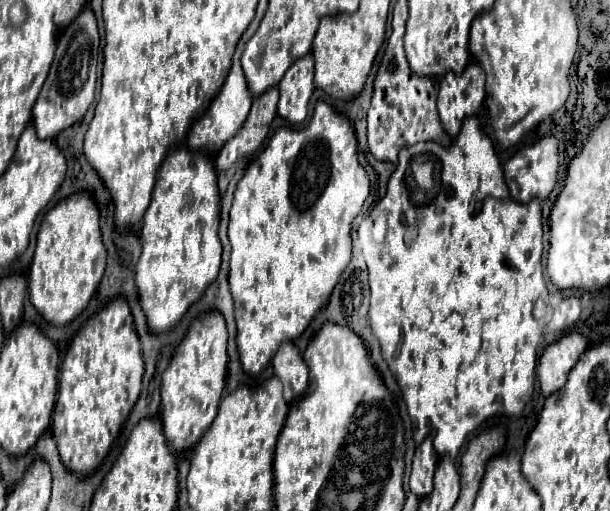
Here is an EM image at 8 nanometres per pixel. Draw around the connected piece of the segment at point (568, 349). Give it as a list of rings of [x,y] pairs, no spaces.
[[[571,332],[571,334],[563,336],[561,340],[557,340],[555,344],[551,344],[543,352],[539,368],[537,368],[537,376],[539,376],[541,392],[545,396],[551,396],[553,392],[557,392],[559,388],[565,386],[571,368],[583,356],[587,346],[589,346],[589,342],[583,334]]]

